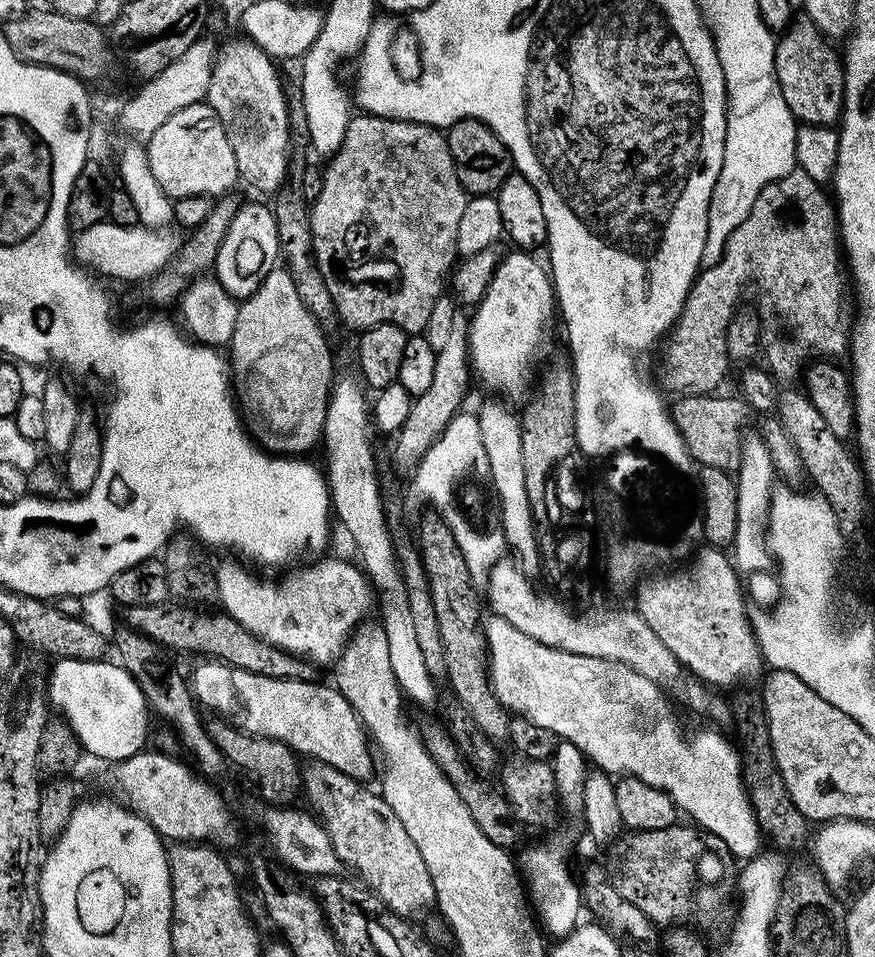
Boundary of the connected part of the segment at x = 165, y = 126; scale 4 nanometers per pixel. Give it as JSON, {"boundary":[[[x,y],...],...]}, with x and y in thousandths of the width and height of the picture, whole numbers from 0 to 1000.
{"boundary":[[[235,107],[203,115],[192,126],[185,129],[185,132],[173,139],[171,146],[174,147],[168,147],[167,150],[169,172],[181,190],[181,194],[185,194],[185,199],[192,205],[205,207],[231,203],[232,205],[250,207],[265,191],[271,191],[272,181],[267,157],[263,157],[263,148],[258,144],[258,136],[254,132],[251,122],[245,119],[245,115]]]}

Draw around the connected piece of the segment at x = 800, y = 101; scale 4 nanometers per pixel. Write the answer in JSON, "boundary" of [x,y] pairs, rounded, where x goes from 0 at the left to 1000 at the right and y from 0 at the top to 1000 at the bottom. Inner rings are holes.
{"boundary":[[[927,28],[907,29],[897,32],[887,48],[887,85],[891,88],[894,102],[898,102],[898,111],[903,111],[905,120],[915,131],[954,131],[965,116],[965,72],[958,63],[951,63],[946,56],[941,37]]]}

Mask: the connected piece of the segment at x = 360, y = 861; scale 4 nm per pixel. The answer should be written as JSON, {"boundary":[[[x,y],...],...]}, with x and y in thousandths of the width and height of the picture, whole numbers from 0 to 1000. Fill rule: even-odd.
{"boundary":[[[377,821],[373,825],[376,836],[367,840],[363,853],[390,902],[397,906],[399,903],[430,931],[429,939],[442,952],[458,959],[471,959],[474,953],[485,953],[498,945],[496,922],[487,909],[487,901],[482,901],[482,892],[478,892],[478,884],[469,880],[464,863],[455,859],[438,831],[426,828]]]}

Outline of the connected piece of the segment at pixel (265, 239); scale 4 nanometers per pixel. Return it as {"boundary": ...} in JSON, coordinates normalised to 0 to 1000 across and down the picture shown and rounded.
{"boundary":[[[274,213],[248,258],[245,275],[247,294],[264,309],[282,311],[295,303],[303,288],[317,279],[319,264],[318,236],[312,218],[302,213]]]}

